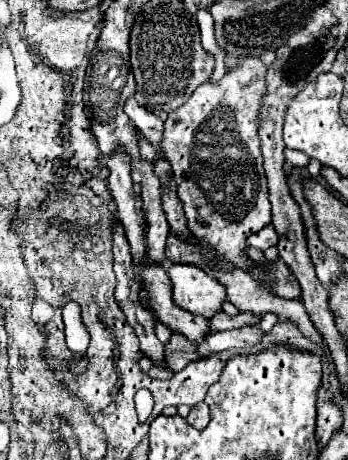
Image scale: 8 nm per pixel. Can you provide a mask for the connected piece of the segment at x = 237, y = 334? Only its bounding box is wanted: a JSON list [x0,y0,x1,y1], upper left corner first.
[205,326,263,352]

